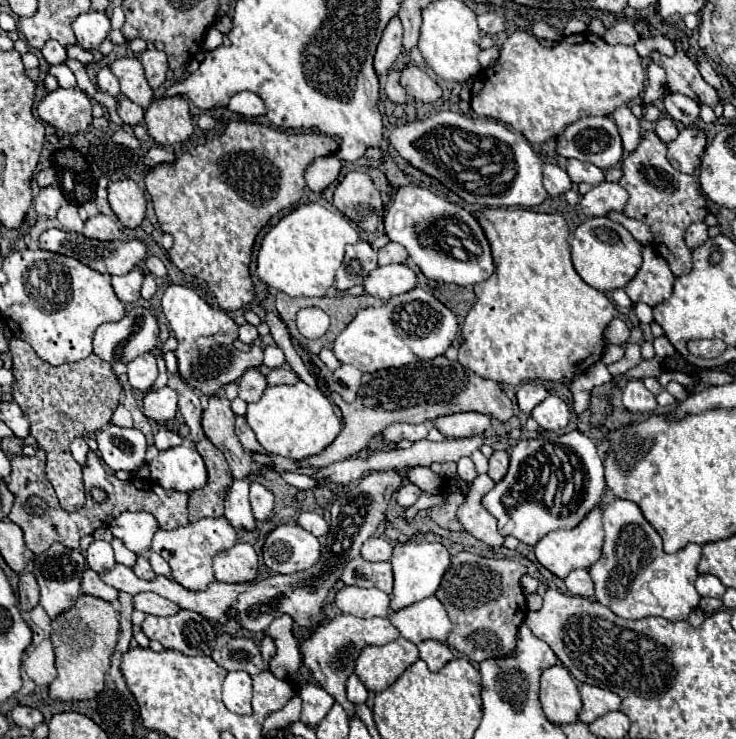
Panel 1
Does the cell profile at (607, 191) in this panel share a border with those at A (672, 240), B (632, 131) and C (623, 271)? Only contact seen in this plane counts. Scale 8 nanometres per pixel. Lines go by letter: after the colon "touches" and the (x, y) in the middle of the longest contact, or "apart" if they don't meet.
A: touches (627, 194)
B: apart
C: touches (595, 216)

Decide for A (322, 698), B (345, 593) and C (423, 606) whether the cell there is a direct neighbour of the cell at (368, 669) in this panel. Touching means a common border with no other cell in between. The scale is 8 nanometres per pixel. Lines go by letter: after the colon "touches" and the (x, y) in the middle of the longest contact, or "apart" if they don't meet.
A: apart
B: apart
C: touches (409, 640)

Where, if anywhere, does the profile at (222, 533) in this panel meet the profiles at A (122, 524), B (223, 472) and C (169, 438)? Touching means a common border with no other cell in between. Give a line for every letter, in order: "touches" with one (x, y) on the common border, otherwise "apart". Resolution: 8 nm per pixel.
A: touches (152, 538)
B: touches (206, 517)
C: apart

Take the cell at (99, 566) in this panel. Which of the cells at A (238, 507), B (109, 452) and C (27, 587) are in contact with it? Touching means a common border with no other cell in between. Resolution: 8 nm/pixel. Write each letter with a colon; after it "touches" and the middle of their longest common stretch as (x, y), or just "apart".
A: apart
B: apart
C: apart

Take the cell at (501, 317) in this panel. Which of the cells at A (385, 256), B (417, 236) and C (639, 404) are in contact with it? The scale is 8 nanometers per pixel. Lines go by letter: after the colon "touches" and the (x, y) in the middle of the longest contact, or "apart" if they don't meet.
A: apart
B: touches (484, 233)
C: apart

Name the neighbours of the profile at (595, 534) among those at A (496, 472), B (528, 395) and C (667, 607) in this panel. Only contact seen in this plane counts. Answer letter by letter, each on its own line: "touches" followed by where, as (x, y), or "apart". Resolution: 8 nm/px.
A: apart
B: apart
C: touches (602, 540)

